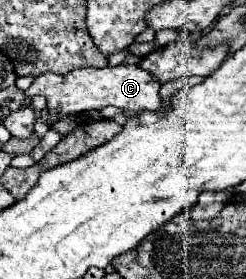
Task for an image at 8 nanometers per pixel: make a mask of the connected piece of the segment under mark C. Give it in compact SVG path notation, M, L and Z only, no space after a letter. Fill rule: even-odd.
M117 65L117 67L85 67L75 69L67 75L57 73L43 73L35 77L31 87L25 91L27 97L43 95L47 99L49 119L47 125L53 125L61 121L63 117L85 113L85 111L101 111L103 107L119 107L123 111L159 111L161 109L161 97L159 97L159 83L155 83L155 77L147 71L143 71L139 65Z

